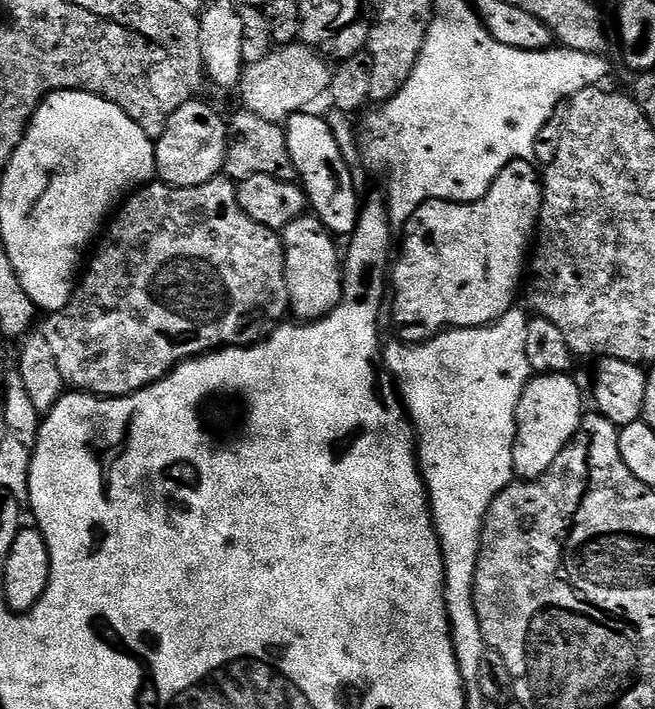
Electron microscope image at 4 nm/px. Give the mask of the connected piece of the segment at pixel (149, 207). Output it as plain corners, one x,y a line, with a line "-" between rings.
221,174
202,186
186,186
185,188
149,182
123,201
122,207
115,213
116,221
114,221
114,216
111,223
107,225
99,241
100,249
97,250
96,257
93,258
92,265
88,268
88,273
86,273
86,268
82,279
77,283
76,291
73,292
70,302
60,312
45,319
48,321
42,325
46,342
50,342
50,347
54,349
54,358
58,358
60,380
68,383
69,389
91,392
93,396
129,396
164,379
179,364
194,356
202,356
205,352
225,346
248,346
253,343
252,320
263,318
264,296
272,292
272,236
274,232
273,229
262,226
254,222
254,218
247,216
238,202
237,185
231,184
226,177
227,175

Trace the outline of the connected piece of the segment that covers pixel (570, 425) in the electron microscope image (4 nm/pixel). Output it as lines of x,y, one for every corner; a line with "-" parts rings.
529,379
516,411
516,445
514,466
521,480
537,480
554,466
554,458
575,438
584,421
586,407
580,388
572,380

